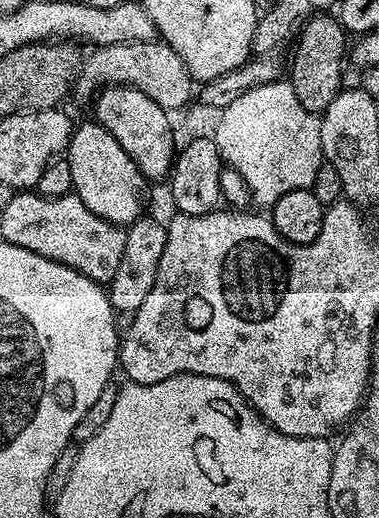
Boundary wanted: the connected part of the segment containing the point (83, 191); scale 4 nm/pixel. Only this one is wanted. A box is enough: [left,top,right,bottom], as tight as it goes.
[64,119,144,227]

